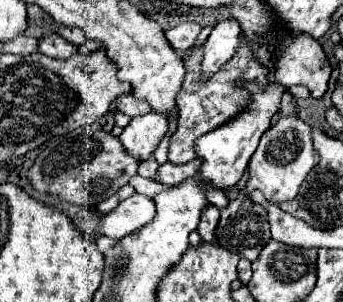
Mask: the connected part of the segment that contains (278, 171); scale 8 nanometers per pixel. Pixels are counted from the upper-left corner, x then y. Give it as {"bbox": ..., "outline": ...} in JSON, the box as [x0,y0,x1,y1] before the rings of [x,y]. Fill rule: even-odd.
{"bbox":[243,115,319,203],"outline":[[[283,115],[277,119],[277,123],[273,127],[269,127],[261,141],[257,151],[253,153],[251,161],[249,161],[249,179],[243,185],[245,195],[249,195],[251,191],[261,191],[269,203],[283,203],[283,201],[291,201],[303,179],[307,177],[307,173],[319,163],[319,153],[313,147],[313,139],[311,139],[311,127],[293,115]]]}

